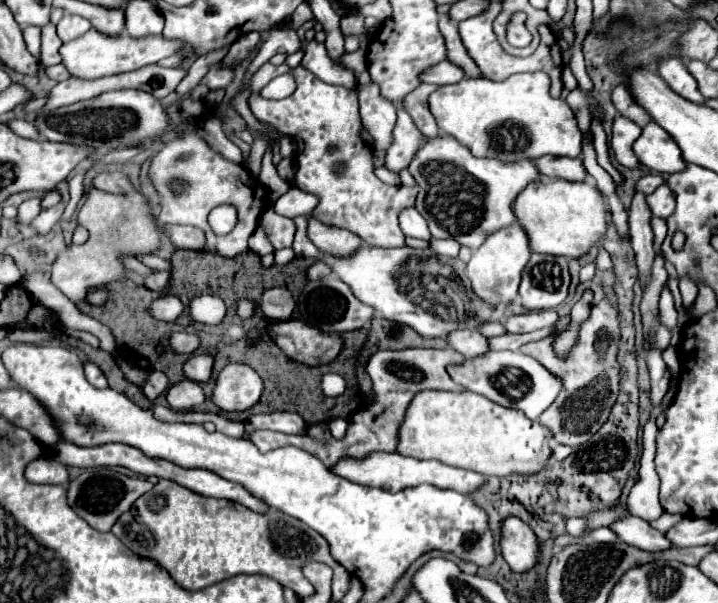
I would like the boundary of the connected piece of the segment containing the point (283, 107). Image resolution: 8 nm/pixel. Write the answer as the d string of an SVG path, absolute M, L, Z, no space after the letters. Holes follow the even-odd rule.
M302 66L294 68L292 74L296 76L296 82L293 75L284 74L272 80L266 90L260 92L264 98L284 100L256 98L256 88L252 88L250 96L250 108L254 116L260 122L270 124L276 132L289 135L296 142L295 162L294 158L282 158L276 166L278 174L286 182L292 182L301 190L318 196L318 204L312 210L312 216L322 224L346 228L358 234L370 246L406 246L406 236L398 226L398 214L414 204L408 204L404 188L386 186L374 174L372 148L360 136L362 124L358 114L358 88L326 84ZM332 144L336 144L336 152L328 152L328 146ZM336 164L342 164L342 168L336 170Z

